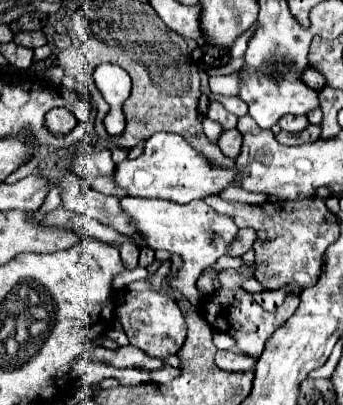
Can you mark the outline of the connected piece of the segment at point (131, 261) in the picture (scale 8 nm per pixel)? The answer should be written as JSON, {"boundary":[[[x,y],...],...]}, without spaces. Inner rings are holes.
{"boundary":[[[121,244],[121,246],[117,246],[117,248],[119,248],[119,252],[121,252],[121,258],[123,258],[125,266],[127,266],[129,270],[137,268],[137,258],[139,258],[139,248],[137,248],[135,244]]]}

